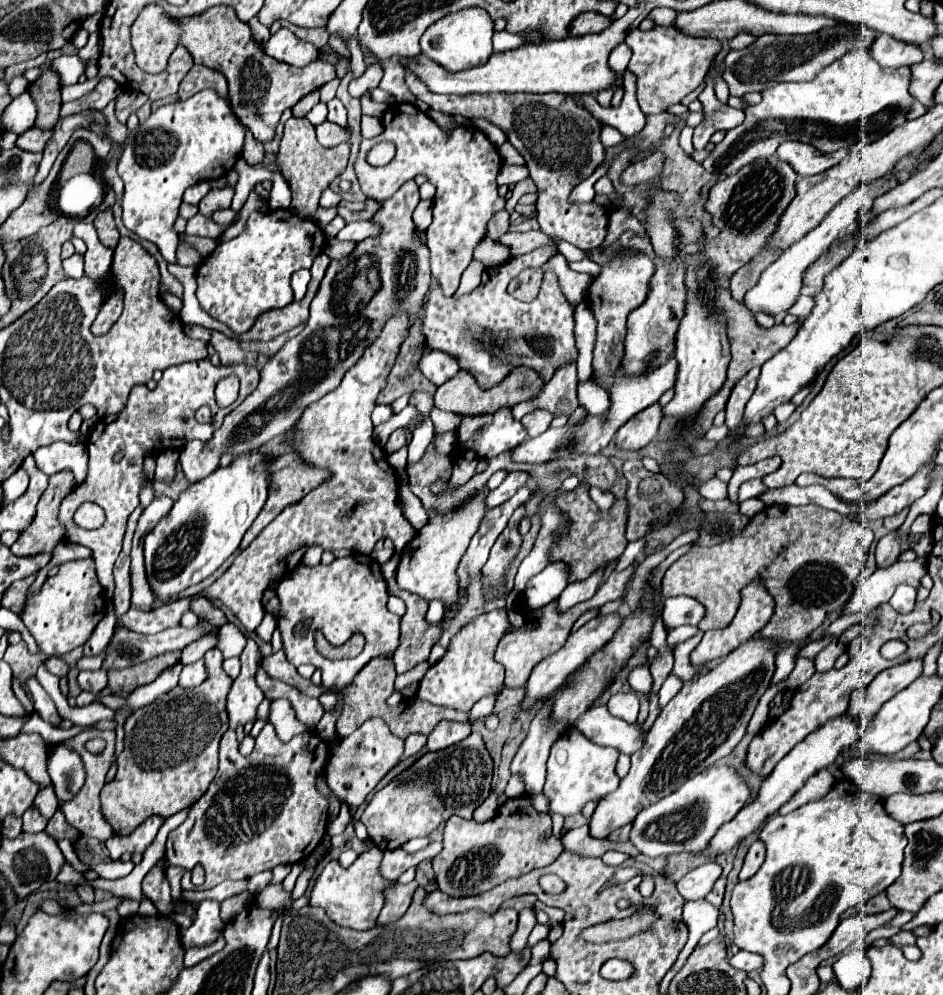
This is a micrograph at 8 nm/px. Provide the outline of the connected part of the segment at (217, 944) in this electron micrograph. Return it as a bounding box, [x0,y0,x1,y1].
[184,936,224,966]

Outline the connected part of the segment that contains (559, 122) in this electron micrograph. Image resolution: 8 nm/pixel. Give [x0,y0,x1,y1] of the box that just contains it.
[406,76,608,250]

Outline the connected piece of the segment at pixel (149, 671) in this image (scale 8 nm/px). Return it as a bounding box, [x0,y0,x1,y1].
[108,650,182,698]

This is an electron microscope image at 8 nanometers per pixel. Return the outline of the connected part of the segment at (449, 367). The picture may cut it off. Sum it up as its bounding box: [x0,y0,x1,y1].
[418,352,458,386]

